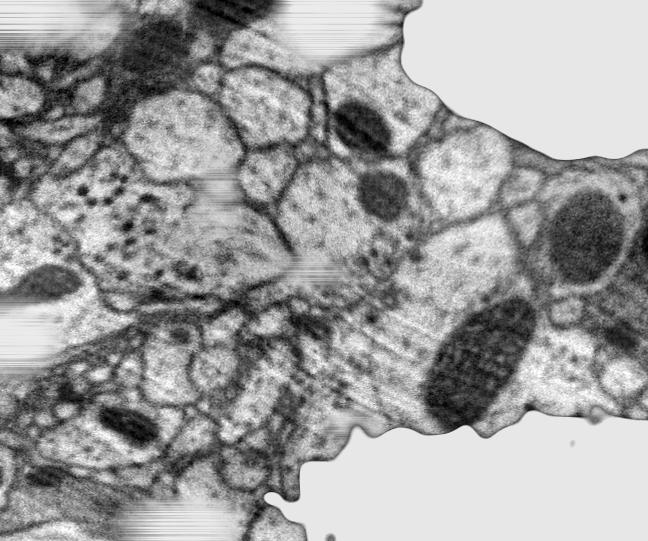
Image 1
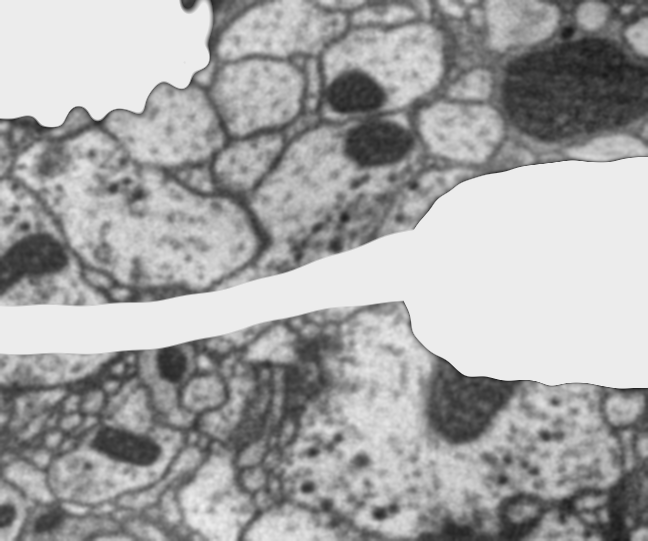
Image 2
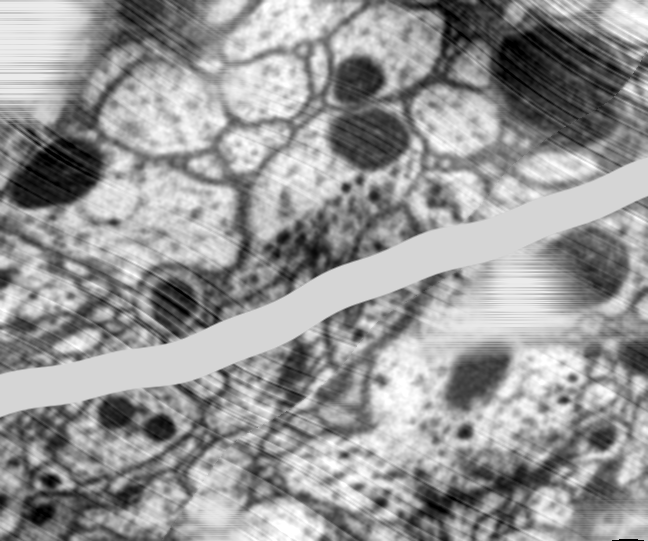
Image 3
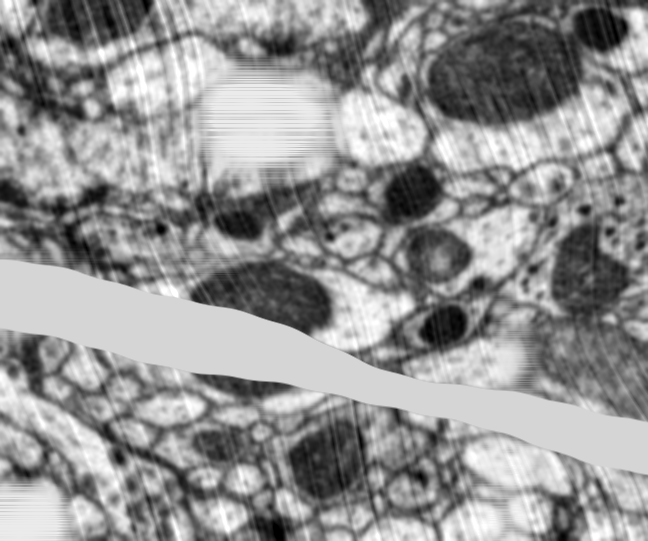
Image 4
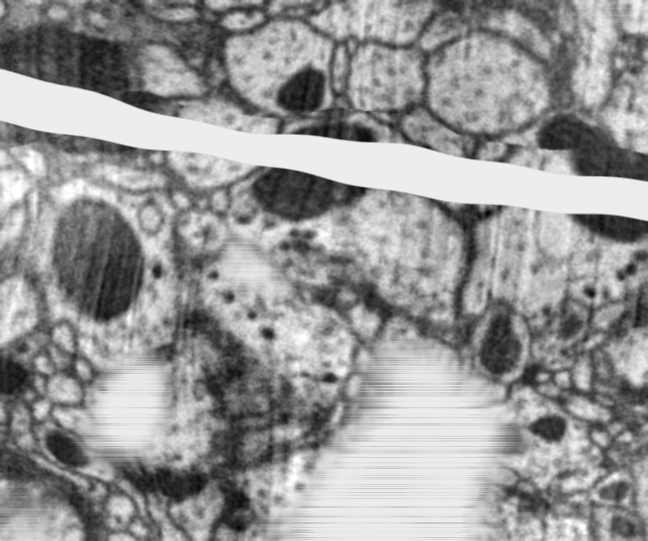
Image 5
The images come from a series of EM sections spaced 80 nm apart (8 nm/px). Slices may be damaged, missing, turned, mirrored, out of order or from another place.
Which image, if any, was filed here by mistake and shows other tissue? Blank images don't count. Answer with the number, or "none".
4

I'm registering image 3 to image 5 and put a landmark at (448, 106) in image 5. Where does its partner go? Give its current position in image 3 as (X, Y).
(202, 123)

